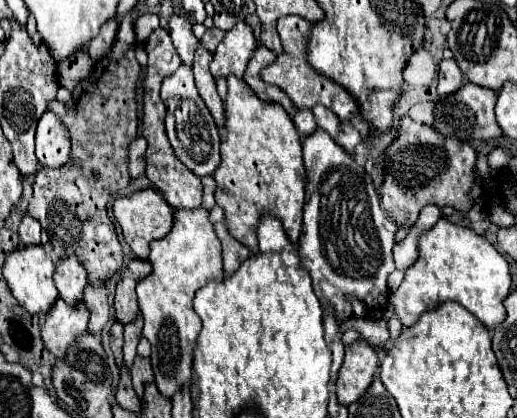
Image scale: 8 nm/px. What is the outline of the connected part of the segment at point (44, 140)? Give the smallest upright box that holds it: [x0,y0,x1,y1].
[36,111,70,167]

